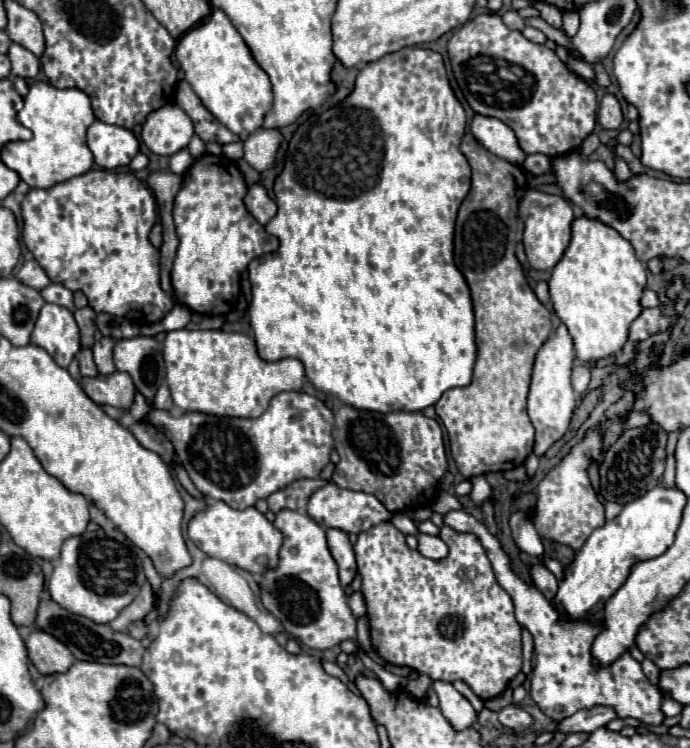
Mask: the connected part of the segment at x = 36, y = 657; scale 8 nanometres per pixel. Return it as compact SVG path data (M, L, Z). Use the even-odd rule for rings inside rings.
M32 630L32 634L26 640L28 656L32 664L38 668L40 674L56 674L56 672L68 672L70 666L74 664L72 652L54 636L42 632L42 630Z

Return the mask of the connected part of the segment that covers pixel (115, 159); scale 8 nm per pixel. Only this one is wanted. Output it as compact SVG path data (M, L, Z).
M96 120L88 128L88 148L94 154L94 162L104 170L128 166L138 154L138 138L120 126L110 126Z

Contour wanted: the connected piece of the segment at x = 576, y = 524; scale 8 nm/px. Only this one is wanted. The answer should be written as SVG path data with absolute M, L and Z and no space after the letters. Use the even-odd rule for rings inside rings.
M592 428L584 434L584 438L544 476L538 484L538 502L534 524L540 536L552 538L554 542L566 544L574 550L580 550L586 538L592 534L594 528L600 528L604 520L604 506L600 504L596 492L592 492L588 480L588 466L602 450L602 430Z

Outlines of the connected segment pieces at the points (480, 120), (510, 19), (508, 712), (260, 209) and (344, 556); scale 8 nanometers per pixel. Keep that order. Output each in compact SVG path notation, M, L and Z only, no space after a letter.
M476 114L470 124L470 132L492 154L518 166L524 162L526 154L520 150L514 132L502 120Z
M510 10L510 12L506 12L504 16L502 16L502 20L504 20L504 24L508 26L508 28L512 28L512 30L524 30L524 20L522 20L522 16L516 12L516 10Z
M510 704L510 706L502 708L498 712L498 720L500 720L502 726L506 726L506 728L510 728L514 732L522 732L522 730L528 730L528 728L534 726L532 716L526 710L522 710L520 706L516 706L516 704Z
M250 186L246 196L244 196L244 204L248 208L248 212L260 222L266 224L274 214L276 214L276 202L268 198L266 190L262 186Z
M328 528L326 538L328 538L330 554L336 560L340 570L340 584L348 586L356 576L356 560L354 560L354 550L348 540L348 534L338 528Z

